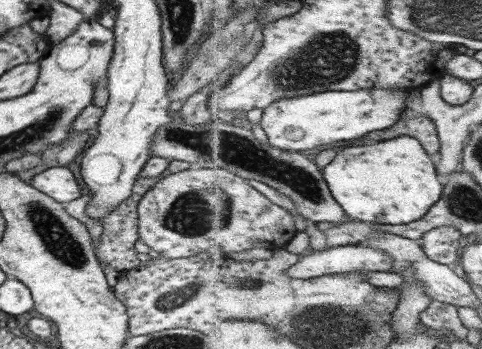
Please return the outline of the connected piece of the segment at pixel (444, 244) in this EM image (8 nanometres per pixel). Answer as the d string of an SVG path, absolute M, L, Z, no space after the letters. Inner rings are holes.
M453 226L431 229L419 239L427 257L452 266L458 261L457 249L461 247L462 231Z

